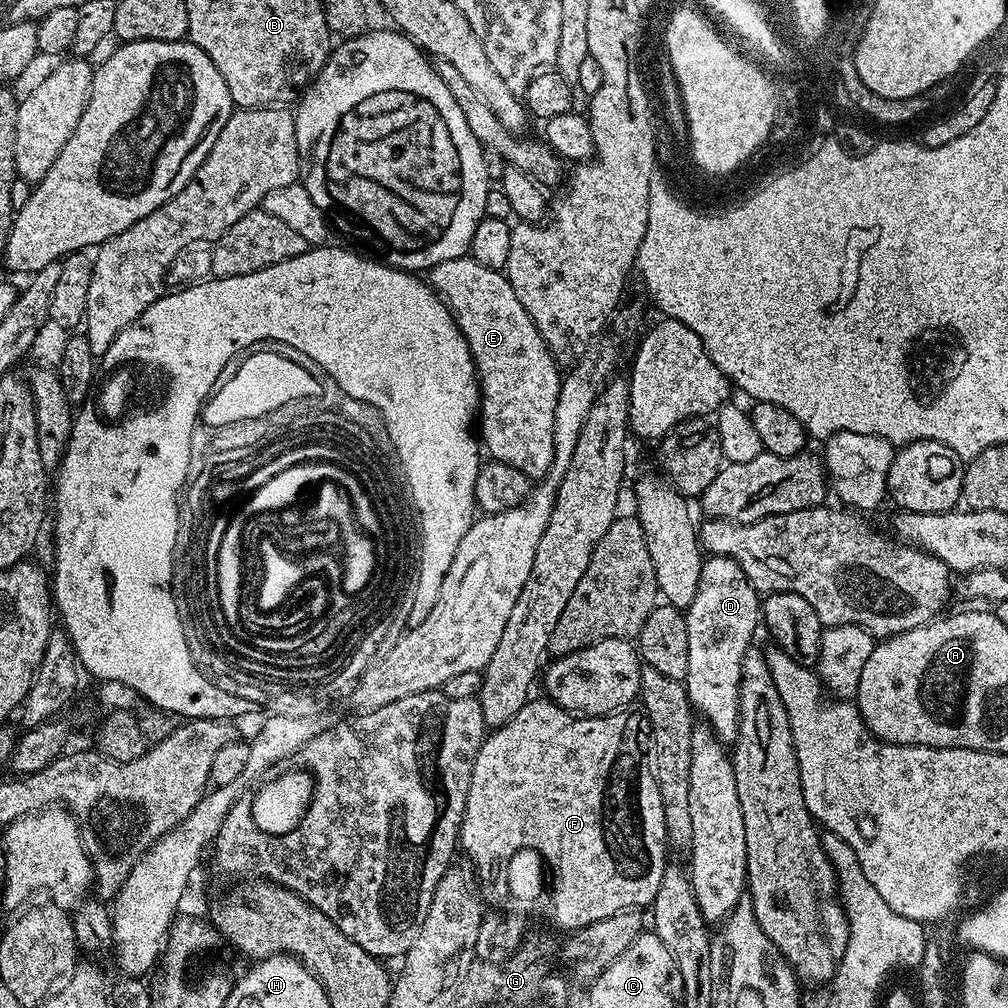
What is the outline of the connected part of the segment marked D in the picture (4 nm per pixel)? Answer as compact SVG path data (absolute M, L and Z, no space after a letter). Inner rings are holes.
M709 555L702 566L702 574L698 578L698 594L694 594L694 602L690 602L690 606L686 609L686 635L690 637L690 666L686 670L684 680L688 689L688 701L691 702L693 709L702 715L703 723L709 728L716 731L716 737L720 739L726 746L731 745L735 741L738 734L738 726L740 725L740 679L742 678L742 658L746 654L748 648L753 647L754 640L752 635L756 632L756 627L762 624L762 596L756 591L756 588L746 578L746 574L742 570L742 566L738 566L738 562L734 562L728 556Z

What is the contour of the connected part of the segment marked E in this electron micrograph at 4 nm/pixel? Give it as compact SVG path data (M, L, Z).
M465 254L427 269L426 279L451 308L476 364L476 375L480 381L478 436L487 455L489 452L493 461L514 466L530 478L544 476L554 460L554 410L558 406L562 379L562 372L556 369L557 357L542 334L538 334L538 326L534 326L530 314L526 314L526 306L518 302L518 294L514 294L503 271L482 266L482 262Z

